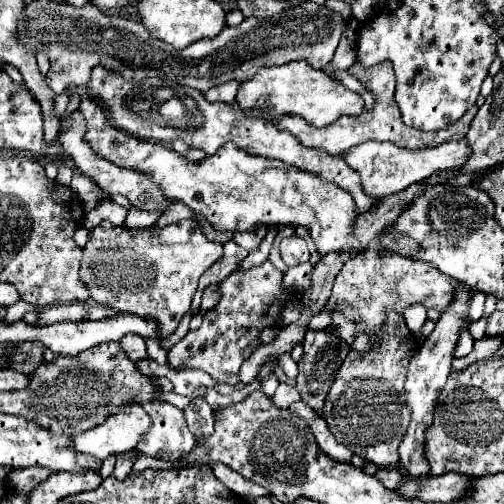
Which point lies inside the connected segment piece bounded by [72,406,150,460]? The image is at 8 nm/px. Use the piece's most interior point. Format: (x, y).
(121, 433)

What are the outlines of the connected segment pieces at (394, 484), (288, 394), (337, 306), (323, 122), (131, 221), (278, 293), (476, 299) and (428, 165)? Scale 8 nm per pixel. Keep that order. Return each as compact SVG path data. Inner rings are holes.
M380 468L380 470L378 470L378 478L380 478L380 482L382 482L386 488L394 490L394 488L398 488L398 484L404 482L406 476L404 476L400 470L396 470L396 468Z
M282 382L282 384L278 386L276 394L274 394L274 400L276 400L276 404L278 404L278 406L288 408L290 404L300 402L300 392L298 392L294 386L290 386L290 384L284 384L284 382Z
M372 240L364 254L358 254L352 262L344 264L342 272L336 276L336 286L326 306L326 312L334 320L330 330L336 330L336 334L340 334L350 348L360 352L364 352L364 348L368 350L368 334L372 334L372 330L380 330L384 310L404 312L412 304L424 304L426 308L444 312L460 290L458 280L436 270L432 262L388 254L378 250L380 246L382 244L378 240Z
M288 62L282 66L264 66L256 72L256 78L244 80L238 88L236 104L242 110L270 110L272 118L282 118L288 114L296 114L304 118L308 124L322 128L336 122L340 116L358 116L364 110L364 100L344 88L340 82L330 78L326 72L312 68L308 62Z
M134 208L134 210L128 212L124 224L126 224L126 226L132 226L132 228L148 228L148 226L156 224L160 216L162 216L160 210L148 212L148 210L138 210L138 208Z
M270 260L258 268L234 270L220 284L220 292L220 302L206 312L202 326L190 330L176 346L172 346L168 360L172 368L202 368L214 380L236 386L242 362L252 354L252 350L256 350L256 346L260 346L260 332L266 326L276 324L280 306L286 302L288 294L282 286L282 272Z
M474 293L469 309L469 319L471 321L477 321L483 316L485 301L486 295L484 293Z
M466 140L458 142L444 142L438 146L424 146L424 148L400 148L392 142L364 142L360 146L354 146L348 150L348 154L342 154L342 158L352 166L364 182L364 190L372 194L374 198L382 198L388 194L398 194L406 190L408 186L430 178L440 172L458 172L470 158L472 148Z

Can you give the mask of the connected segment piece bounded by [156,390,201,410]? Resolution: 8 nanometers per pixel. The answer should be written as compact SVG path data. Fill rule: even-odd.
M195 390L192 396L190 397L181 396L180 394L177 394L175 392L171 393L161 392L160 395L156 394L156 396L161 396L166 402L173 404L180 410L183 410L190 403L190 400L192 400L192 398L200 397L201 395L198 393L197 390Z

